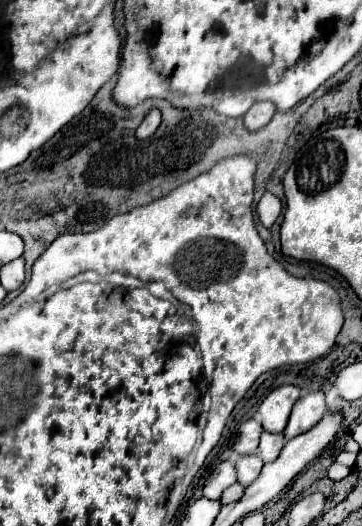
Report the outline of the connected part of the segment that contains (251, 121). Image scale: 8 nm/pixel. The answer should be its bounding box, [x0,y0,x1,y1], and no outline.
[244,102,276,132]

